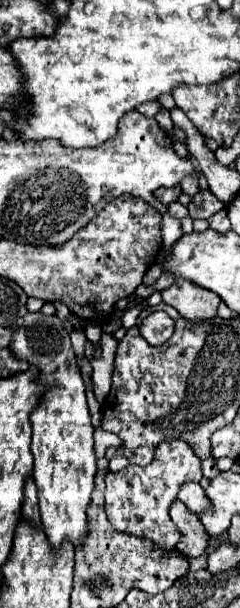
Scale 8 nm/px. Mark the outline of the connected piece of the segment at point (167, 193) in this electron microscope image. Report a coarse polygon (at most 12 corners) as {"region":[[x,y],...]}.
{"region":[[180,186],[158,188],[154,192],[164,206],[172,204],[180,196]]}

